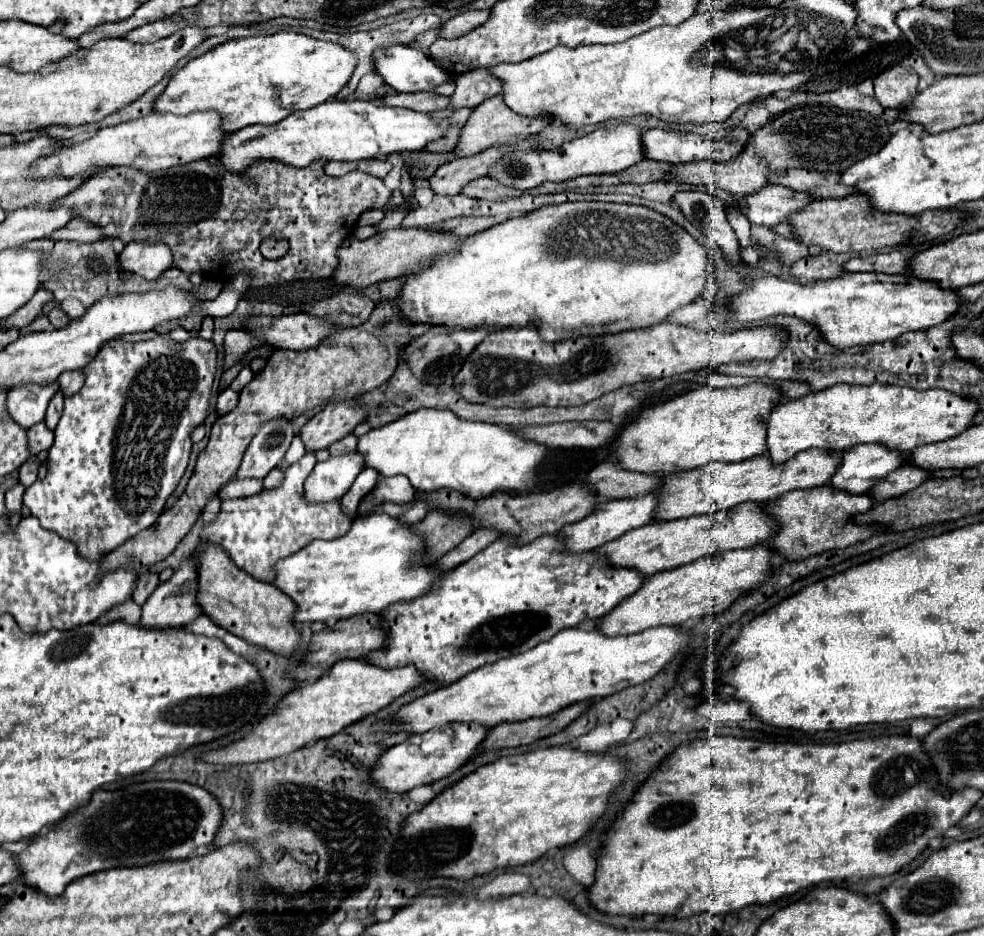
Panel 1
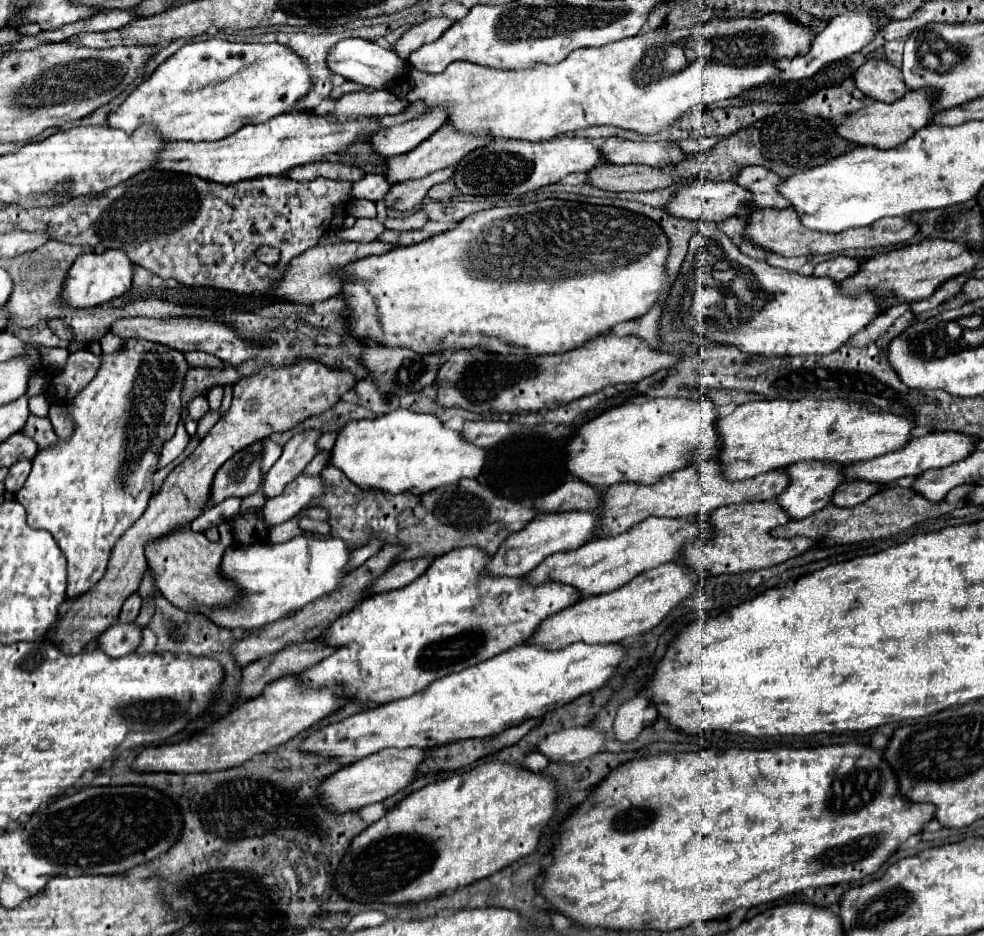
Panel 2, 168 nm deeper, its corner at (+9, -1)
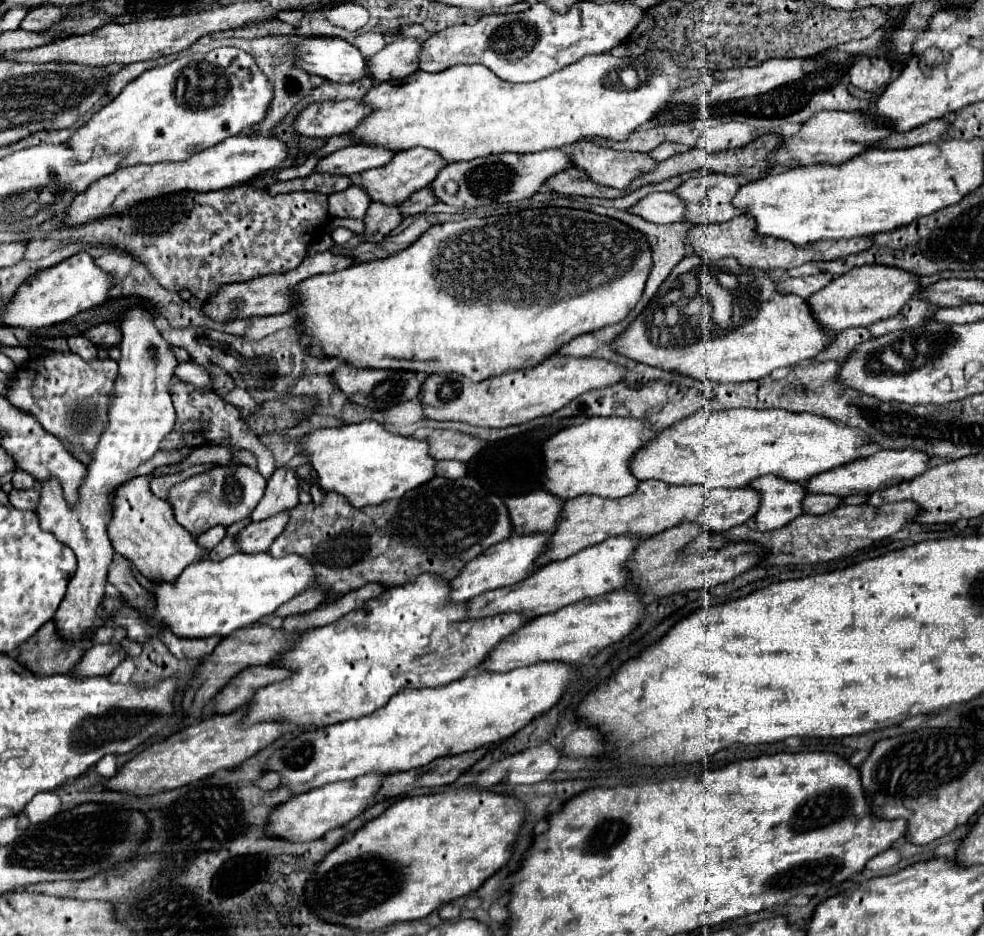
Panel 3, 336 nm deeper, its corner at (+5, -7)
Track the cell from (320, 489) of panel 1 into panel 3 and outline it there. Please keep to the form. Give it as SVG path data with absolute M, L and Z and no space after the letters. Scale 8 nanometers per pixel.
M284 509L284 511L276 513L274 517L268 517L262 521L252 521L236 537L242 553L268 551L272 541L284 531L288 519L290 519L290 509Z

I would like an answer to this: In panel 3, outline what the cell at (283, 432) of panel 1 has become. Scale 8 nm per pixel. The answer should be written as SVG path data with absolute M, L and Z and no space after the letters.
M216 465L210 471L204 471L196 477L190 477L170 489L170 505L174 509L174 517L182 527L186 527L194 537L214 525L232 525L244 517L248 517L258 501L262 499L266 489L266 479L248 465Z

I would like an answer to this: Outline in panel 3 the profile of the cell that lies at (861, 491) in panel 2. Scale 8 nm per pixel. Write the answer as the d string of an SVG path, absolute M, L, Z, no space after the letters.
M810 493L804 499L804 513L812 513L812 515L824 515L828 511L834 511L838 505L842 503L842 497L836 495L826 495L826 493Z

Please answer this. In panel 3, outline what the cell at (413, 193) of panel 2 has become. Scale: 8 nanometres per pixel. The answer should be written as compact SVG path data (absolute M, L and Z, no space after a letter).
M374 201L370 203L366 217L364 217L364 223L366 223L364 235L368 237L368 241L380 243L394 227L402 223L402 219L404 215L398 205L384 205L384 203Z

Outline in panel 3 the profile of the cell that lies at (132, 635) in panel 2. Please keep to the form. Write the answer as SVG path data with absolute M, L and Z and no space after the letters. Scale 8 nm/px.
M94 643L82 657L82 663L78 663L74 675L90 675L90 677L98 677L98 675L108 675L108 671L112 673L124 659L126 659L126 651L118 645L118 643Z

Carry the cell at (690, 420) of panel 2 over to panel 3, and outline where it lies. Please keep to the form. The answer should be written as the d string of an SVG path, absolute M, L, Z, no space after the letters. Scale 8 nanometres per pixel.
M588 417L576 427L562 429L544 443L544 487L554 495L562 495L562 499L586 493L610 499L632 495L640 481L634 477L630 463L658 433L650 419L636 417Z

